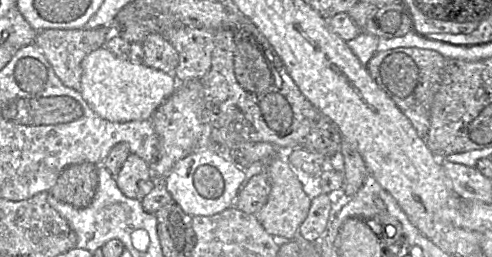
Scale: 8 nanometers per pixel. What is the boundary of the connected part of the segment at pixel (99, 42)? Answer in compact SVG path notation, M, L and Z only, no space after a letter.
M114 24L95 29L47 29L37 32L34 44L43 53L62 84L80 92L83 59L94 50L104 47L106 41L115 36L117 31Z

